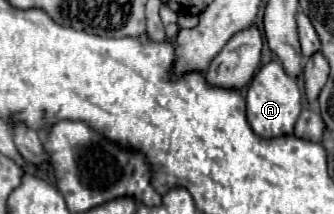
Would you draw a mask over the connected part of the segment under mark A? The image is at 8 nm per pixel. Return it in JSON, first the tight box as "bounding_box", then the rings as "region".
{"bounding_box":[246,60,302,138],"region":[[[278,60],[264,64],[258,74],[252,78],[248,94],[246,94],[246,116],[252,130],[262,138],[284,136],[294,130],[294,122],[298,120],[302,110],[302,92],[294,78],[290,78]]]}

